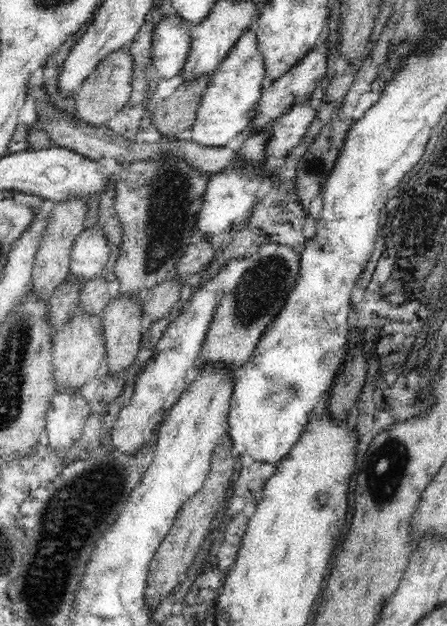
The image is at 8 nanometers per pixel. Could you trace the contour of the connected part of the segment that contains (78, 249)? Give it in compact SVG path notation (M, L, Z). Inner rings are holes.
M97 224L95 226L86 227L79 235L75 238L71 255L70 255L70 268L68 273L70 277L77 277L78 281L89 281L97 275L104 273L104 267L109 257L109 250L112 246L109 241L109 236L100 228Z

